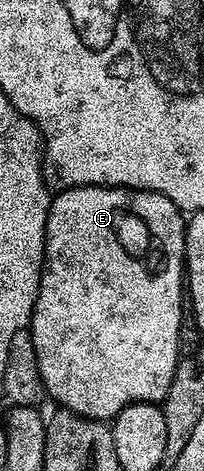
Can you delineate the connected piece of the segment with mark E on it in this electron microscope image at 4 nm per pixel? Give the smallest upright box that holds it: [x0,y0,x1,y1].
[31,184,187,422]

